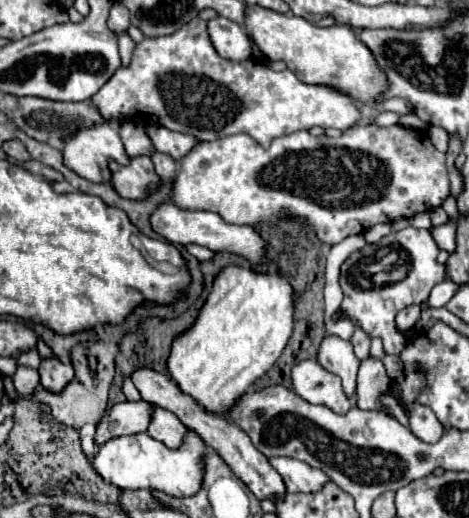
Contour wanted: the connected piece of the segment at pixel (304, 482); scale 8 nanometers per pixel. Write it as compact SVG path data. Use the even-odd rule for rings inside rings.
M274 457L270 463L282 475L288 493L318 493L330 481L324 471L292 457Z

